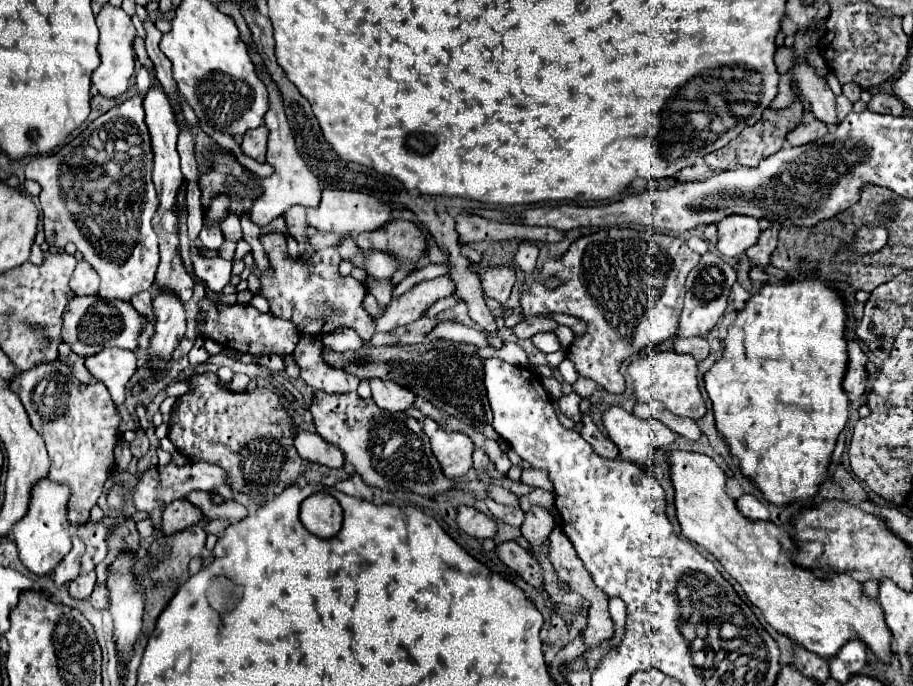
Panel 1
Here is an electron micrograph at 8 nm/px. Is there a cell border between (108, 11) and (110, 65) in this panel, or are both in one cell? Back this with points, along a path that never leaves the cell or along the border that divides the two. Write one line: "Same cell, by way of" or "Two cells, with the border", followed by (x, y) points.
Same cell, by way of (108, 39)

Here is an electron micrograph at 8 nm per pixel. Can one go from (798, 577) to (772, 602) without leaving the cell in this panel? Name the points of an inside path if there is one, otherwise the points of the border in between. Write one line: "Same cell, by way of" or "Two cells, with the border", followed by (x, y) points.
Same cell, by way of (793, 596)

